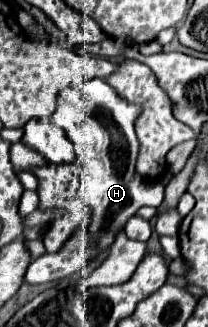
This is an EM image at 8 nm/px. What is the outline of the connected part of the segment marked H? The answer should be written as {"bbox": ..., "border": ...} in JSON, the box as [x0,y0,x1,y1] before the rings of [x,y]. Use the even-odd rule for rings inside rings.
{"bbox":[24,78,162,284],"border":[[[92,78],[80,86],[66,86],[60,90],[56,110],[50,116],[50,120],[56,126],[64,128],[68,138],[74,142],[78,160],[84,166],[80,196],[84,204],[92,210],[92,216],[86,226],[78,226],[74,230],[74,234],[64,242],[64,246],[58,252],[46,252],[30,262],[24,276],[28,284],[42,284],[76,274],[88,260],[110,250],[118,232],[138,212],[138,208],[156,208],[162,202],[162,186],[158,186],[158,192],[152,192],[150,184],[144,184],[134,170],[138,156],[134,120],[138,114],[140,106],[122,100],[112,90],[112,86],[106,84],[106,80]]]}

